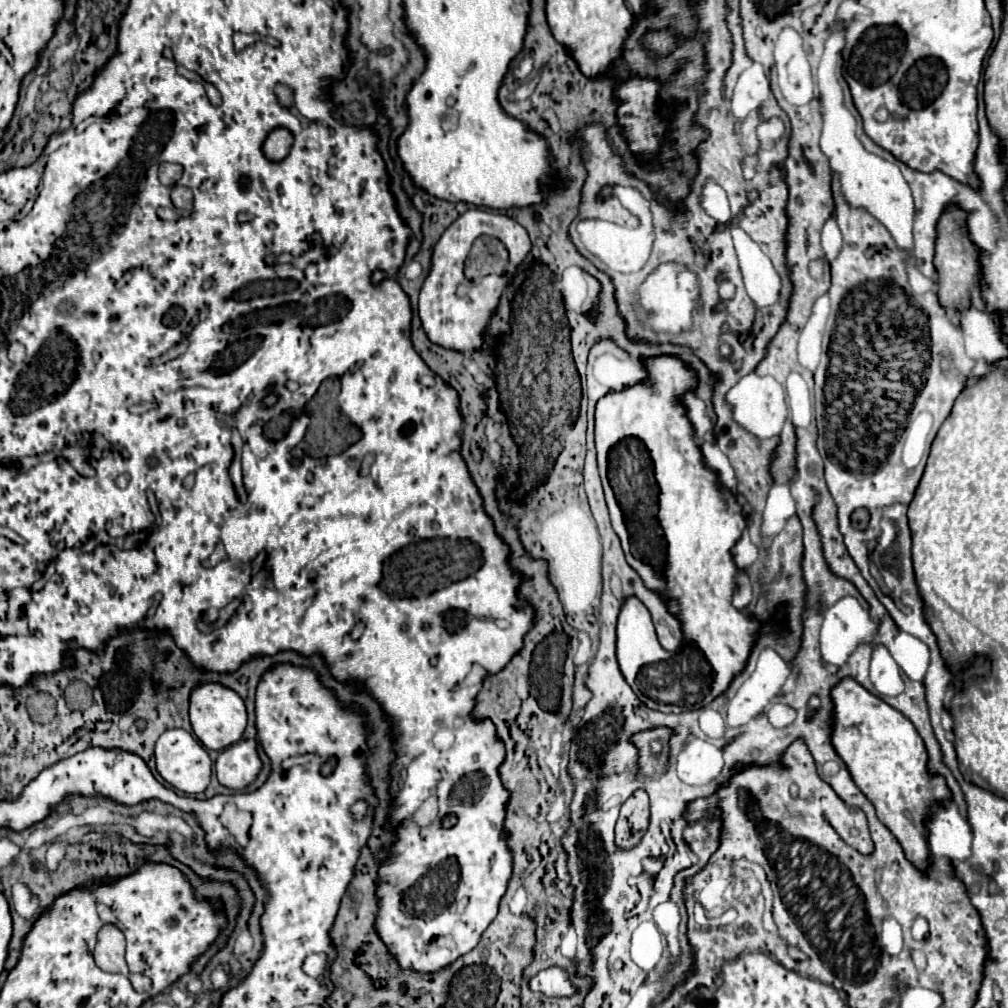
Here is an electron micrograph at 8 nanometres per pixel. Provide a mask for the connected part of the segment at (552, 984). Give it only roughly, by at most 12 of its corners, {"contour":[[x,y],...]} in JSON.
{"contour":[[550,966],[530,980],[530,988],[548,998],[572,996],[568,972]]}

